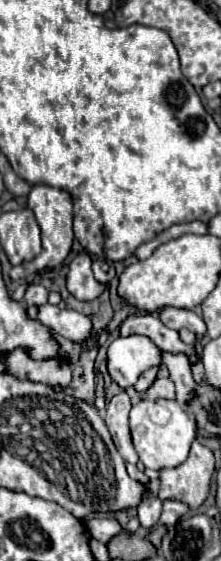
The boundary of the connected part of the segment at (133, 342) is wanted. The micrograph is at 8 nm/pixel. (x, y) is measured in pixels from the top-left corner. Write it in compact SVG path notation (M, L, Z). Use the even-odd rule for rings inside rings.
M126 336L116 338L108 346L108 374L120 388L130 388L136 384L138 376L150 366L160 364L160 348L146 336Z

